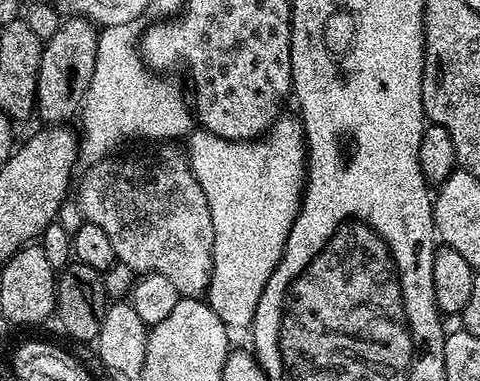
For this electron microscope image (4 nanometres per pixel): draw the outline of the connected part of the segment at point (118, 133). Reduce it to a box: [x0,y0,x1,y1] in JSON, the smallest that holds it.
[78,20,196,168]

